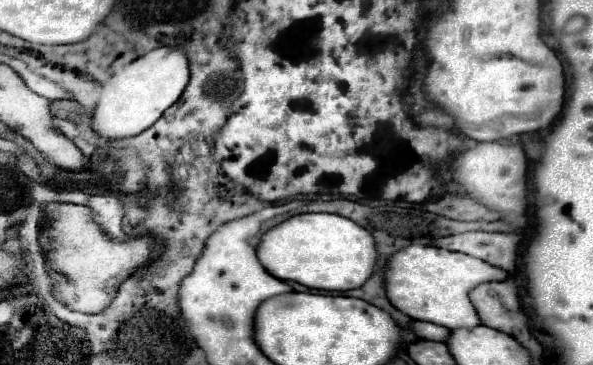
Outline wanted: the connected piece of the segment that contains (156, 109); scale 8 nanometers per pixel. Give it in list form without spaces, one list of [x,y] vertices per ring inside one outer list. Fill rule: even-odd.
[[[173,46],[155,48],[135,62],[121,68],[103,86],[101,98],[93,112],[93,130],[107,138],[127,138],[147,130],[161,114],[173,106],[189,84],[189,58],[187,52]]]

